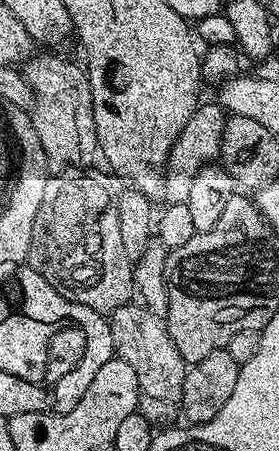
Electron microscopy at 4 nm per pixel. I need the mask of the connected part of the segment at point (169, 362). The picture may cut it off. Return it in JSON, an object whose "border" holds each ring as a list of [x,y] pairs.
{"border":[[[139,303],[118,307],[110,315],[110,324],[115,356],[134,367],[141,394],[147,400],[149,397],[152,401],[179,402],[186,363],[182,355],[178,355],[178,347],[174,347],[174,341],[170,339],[167,324]]]}

